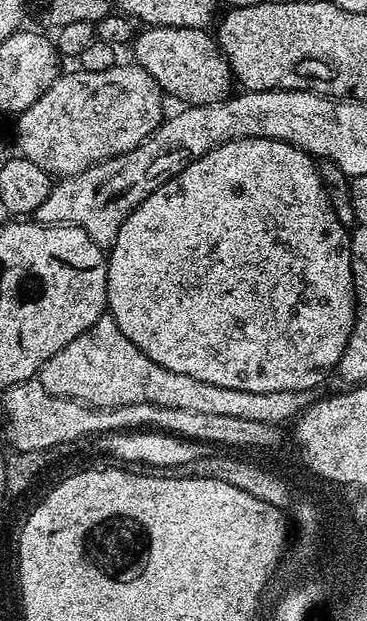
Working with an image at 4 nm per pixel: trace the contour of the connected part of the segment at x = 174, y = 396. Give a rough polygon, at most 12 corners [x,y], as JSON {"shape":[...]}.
{"shape":[[104,315],[37,380],[92,409],[149,403],[282,426],[297,391],[233,391],[153,363]]}

